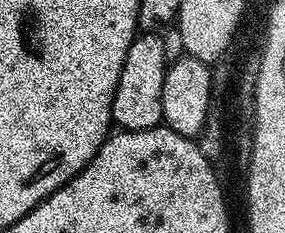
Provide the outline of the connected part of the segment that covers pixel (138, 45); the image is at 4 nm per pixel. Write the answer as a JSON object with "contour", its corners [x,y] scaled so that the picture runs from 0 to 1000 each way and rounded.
{"contour":[[[495,137],[456,185],[456,219],[442,219],[442,270],[428,270],[428,322],[414,322],[414,373],[393,429],[393,515],[425,558],[533,554],[572,524],[568,356],[575,300],[589,283],[558,137]]]}

